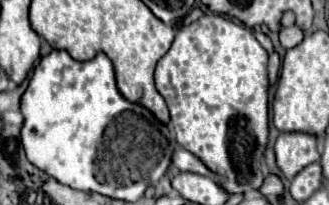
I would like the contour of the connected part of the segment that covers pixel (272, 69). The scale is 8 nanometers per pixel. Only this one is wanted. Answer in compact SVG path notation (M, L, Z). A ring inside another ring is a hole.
M273 51L273 53L269 55L268 67L267 67L268 78L270 83L269 88L272 88L272 86L278 80L281 63L282 63L281 61L282 59L280 58L280 56L276 51Z

